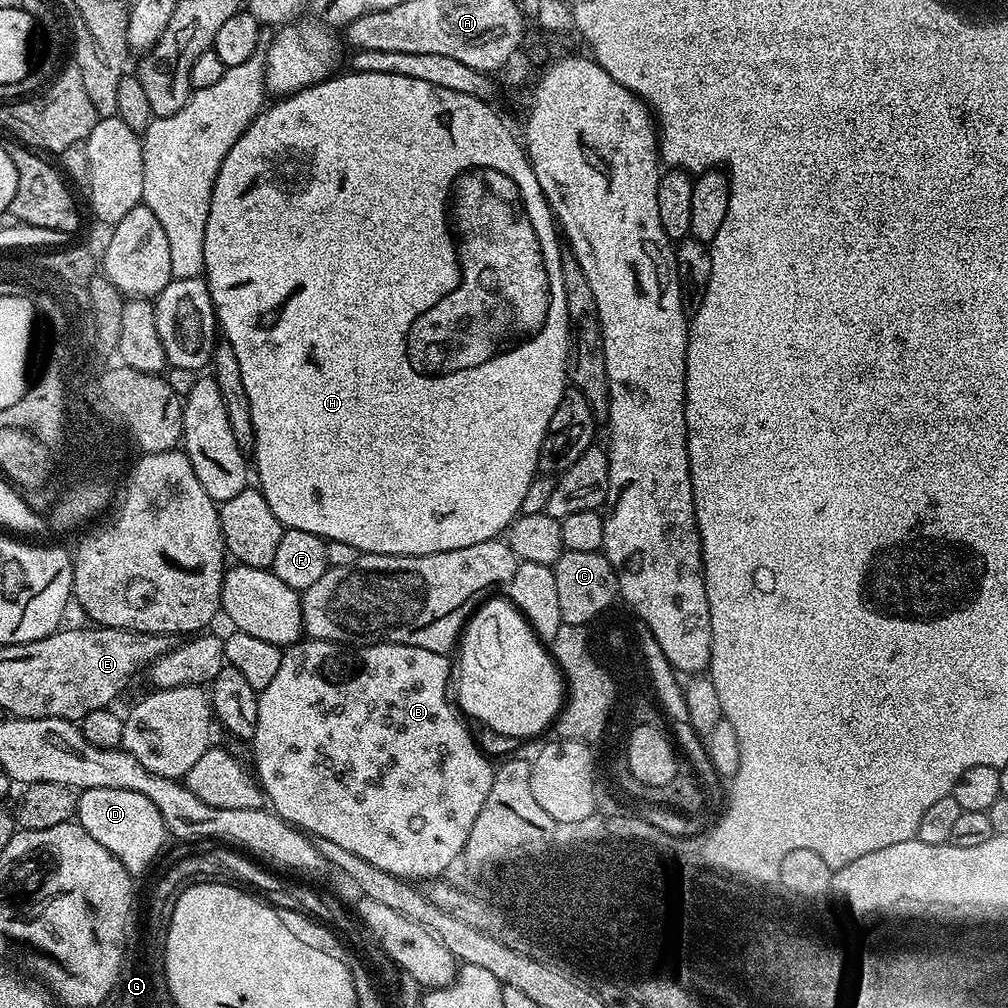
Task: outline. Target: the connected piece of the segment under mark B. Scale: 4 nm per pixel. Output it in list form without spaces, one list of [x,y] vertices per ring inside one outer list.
[[[311,638],[301,639],[299,642],[291,645],[284,652],[282,658],[282,666],[278,666],[278,675],[270,681],[270,686],[266,686],[259,692],[260,701],[258,702],[258,726],[254,738],[250,741],[252,748],[252,756],[256,759],[256,772],[254,771],[255,779],[258,781],[259,787],[262,789],[267,803],[270,805],[271,811],[277,816],[287,820],[289,824],[303,830],[305,833],[311,834],[313,837],[321,836],[322,838],[330,839],[335,844],[342,846],[345,850],[350,850],[351,854],[358,854],[360,858],[364,858],[366,862],[372,863],[380,870],[389,872],[390,875],[401,877],[408,882],[418,882],[416,880],[431,881],[433,878],[441,877],[450,862],[457,858],[459,852],[463,849],[463,844],[468,840],[470,830],[474,826],[474,818],[478,818],[478,810],[482,810],[482,802],[486,802],[486,794],[490,794],[490,786],[492,785],[492,774],[494,764],[489,757],[481,752],[476,744],[476,737],[463,724],[461,713],[454,707],[453,701],[450,699],[450,680],[448,684],[448,675],[453,675],[454,668],[448,665],[449,657],[442,652],[434,650],[422,650],[422,646],[406,646],[405,644],[378,644],[375,642],[365,643],[363,646],[349,646],[334,640],[314,640]]]

